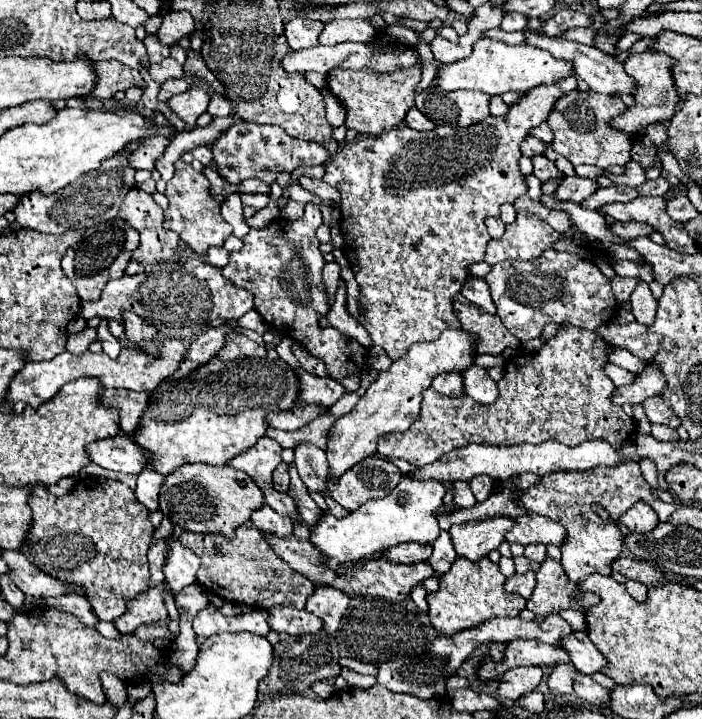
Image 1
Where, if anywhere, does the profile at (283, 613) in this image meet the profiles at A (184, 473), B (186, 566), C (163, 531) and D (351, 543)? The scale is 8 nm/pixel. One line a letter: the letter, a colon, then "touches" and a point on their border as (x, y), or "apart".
A: apart
B: apart
C: apart
D: apart

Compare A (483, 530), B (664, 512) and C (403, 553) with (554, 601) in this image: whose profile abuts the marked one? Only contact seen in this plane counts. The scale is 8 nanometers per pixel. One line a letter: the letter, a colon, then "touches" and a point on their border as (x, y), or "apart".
A: apart
B: touches (567, 574)
C: apart

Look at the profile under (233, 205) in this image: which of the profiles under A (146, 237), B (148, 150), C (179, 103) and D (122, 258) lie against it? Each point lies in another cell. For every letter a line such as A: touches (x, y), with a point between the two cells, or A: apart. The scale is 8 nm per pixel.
A: apart
B: apart
C: apart
D: apart

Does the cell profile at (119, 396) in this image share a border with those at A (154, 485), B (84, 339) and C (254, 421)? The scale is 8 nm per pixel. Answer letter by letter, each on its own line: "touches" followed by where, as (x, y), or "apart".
A: apart
B: apart
C: touches (142, 413)

